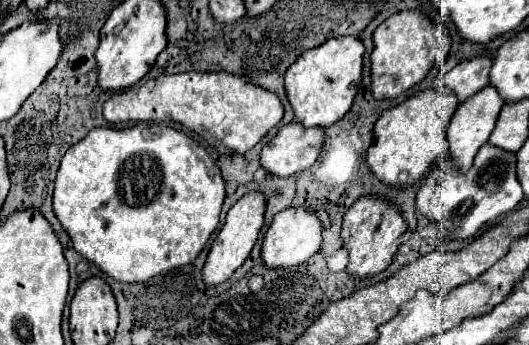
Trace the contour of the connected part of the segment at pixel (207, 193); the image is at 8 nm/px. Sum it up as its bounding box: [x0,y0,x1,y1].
[52,125,224,283]

